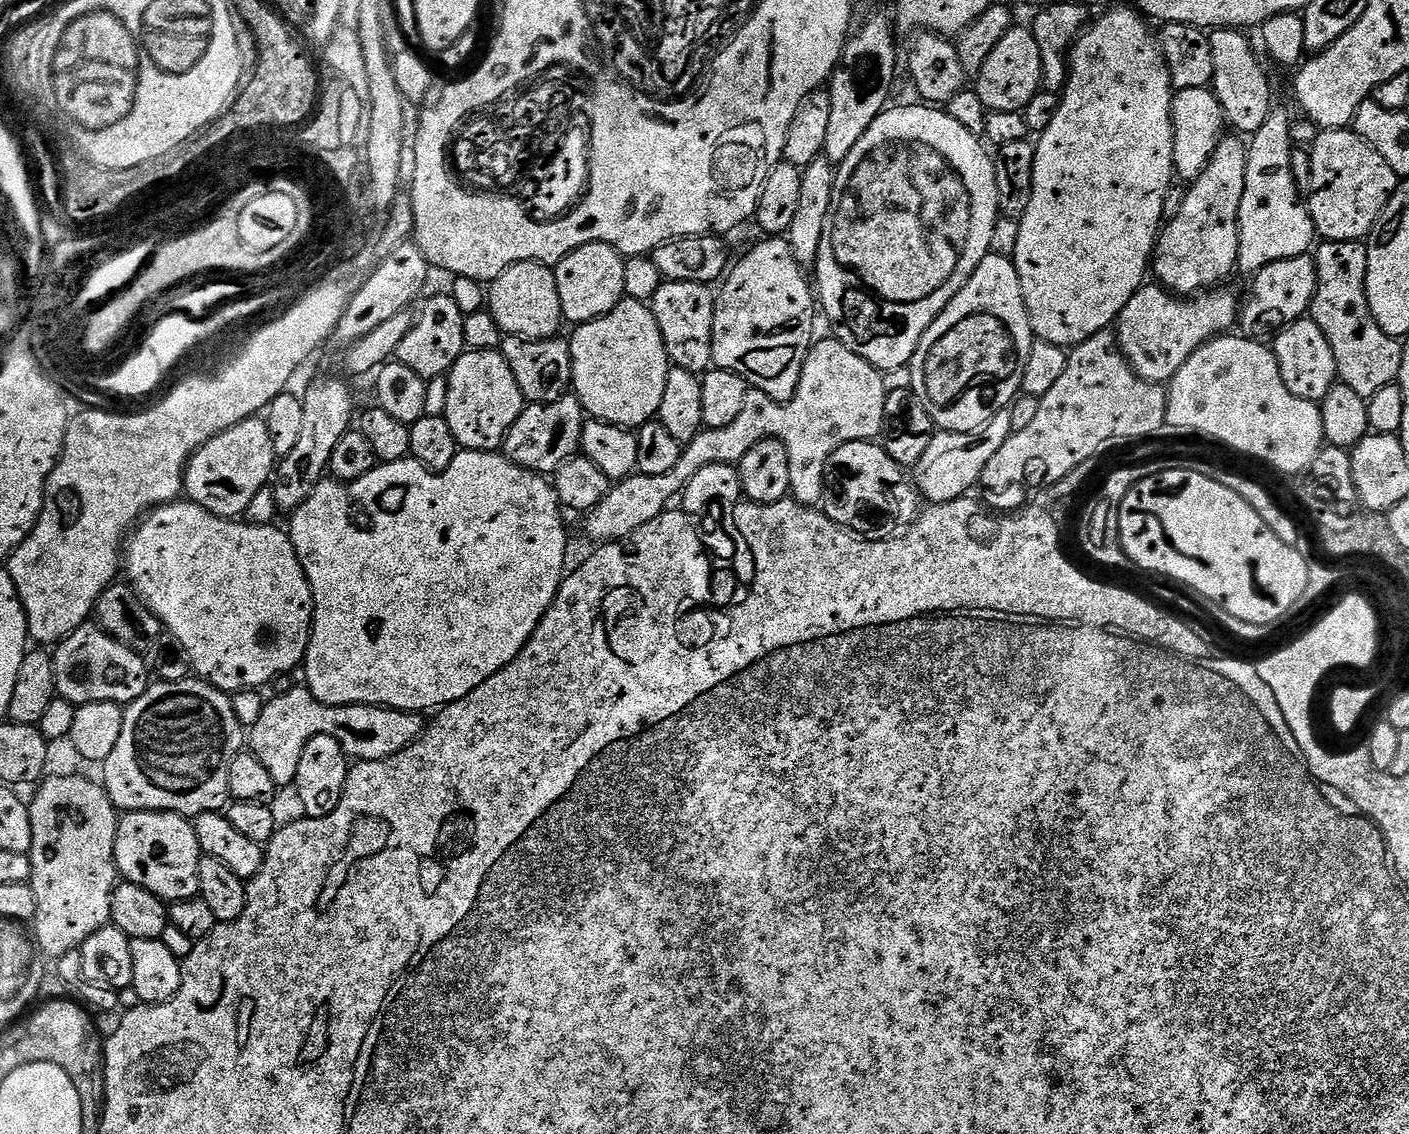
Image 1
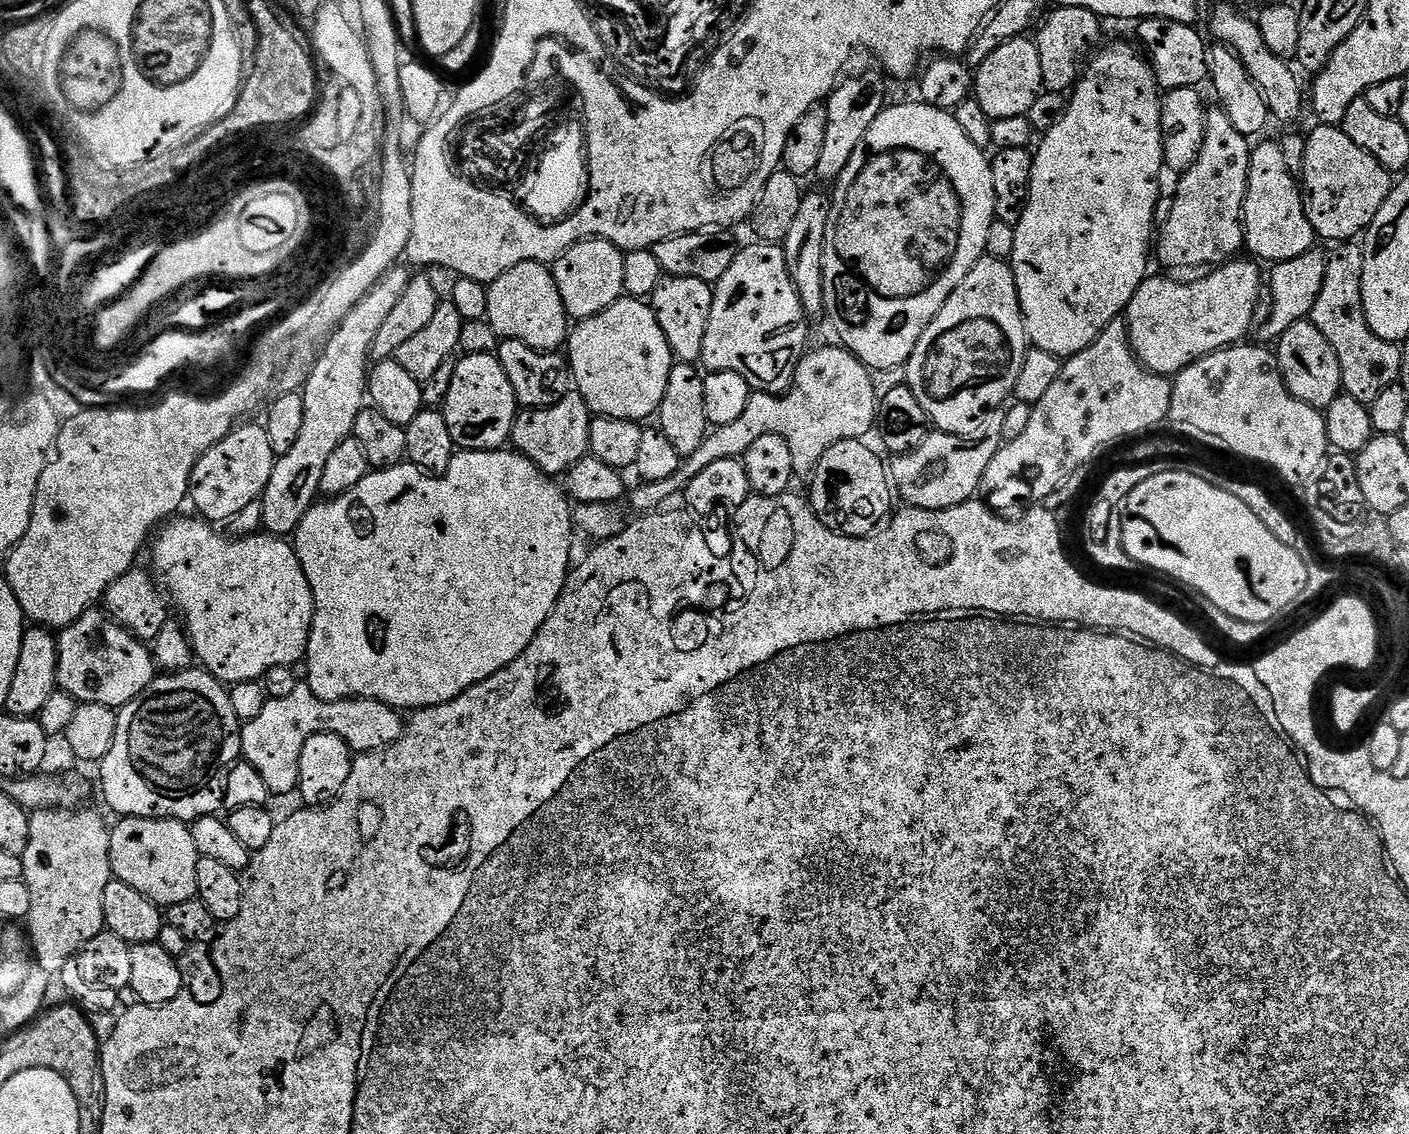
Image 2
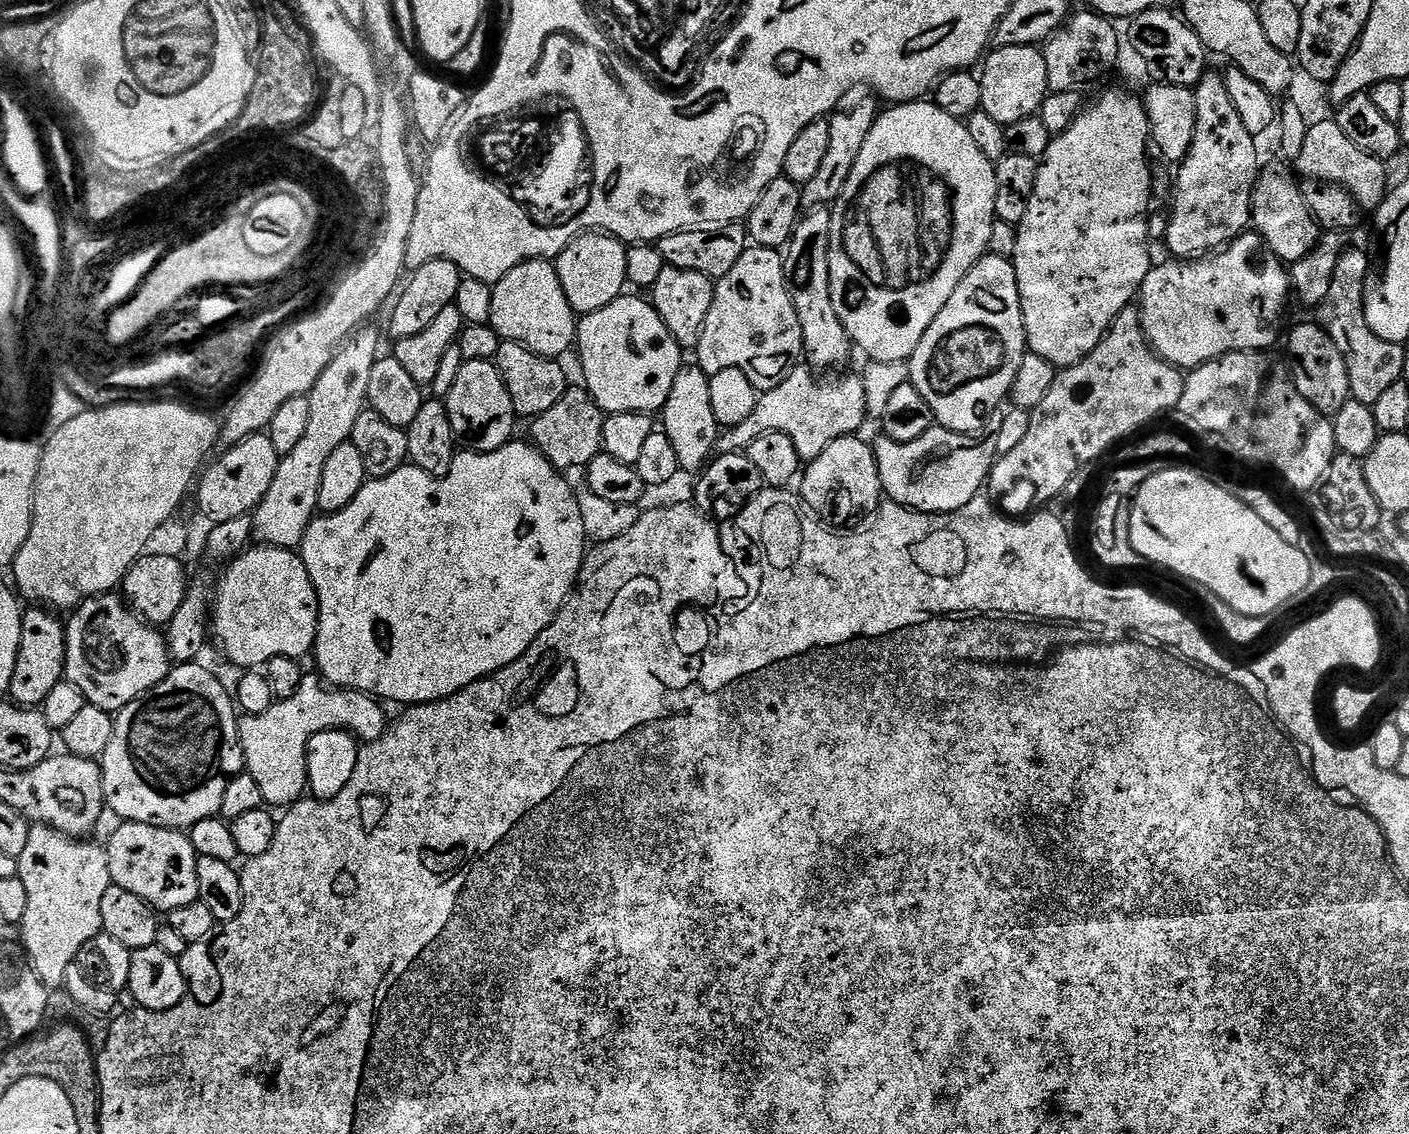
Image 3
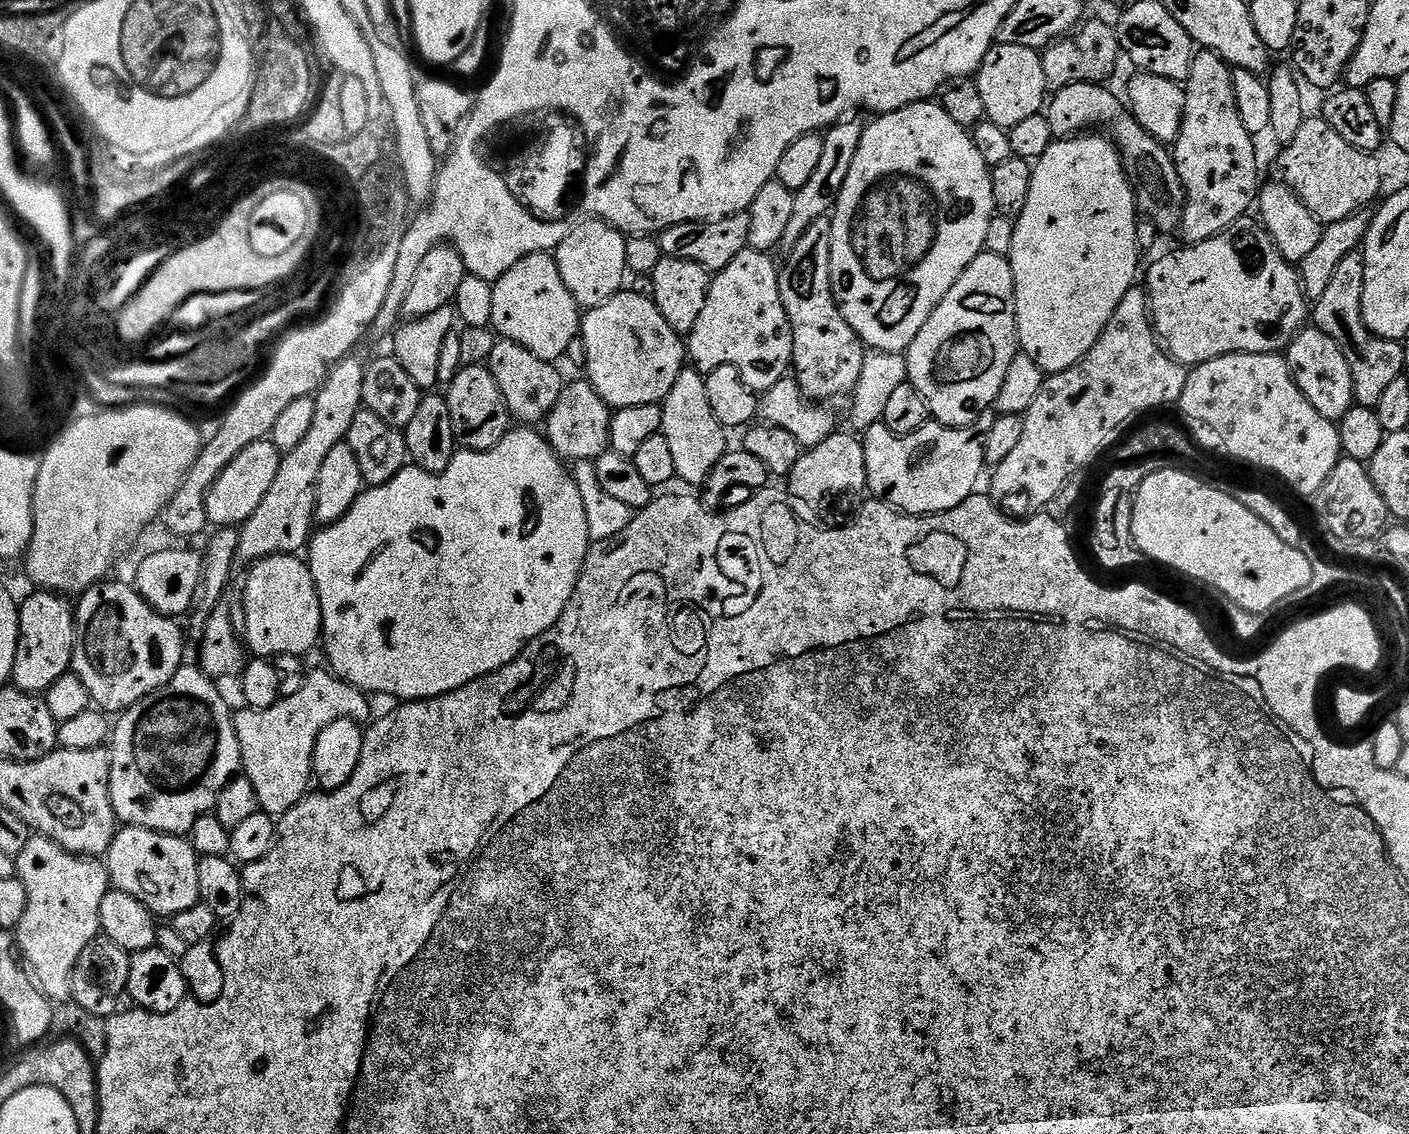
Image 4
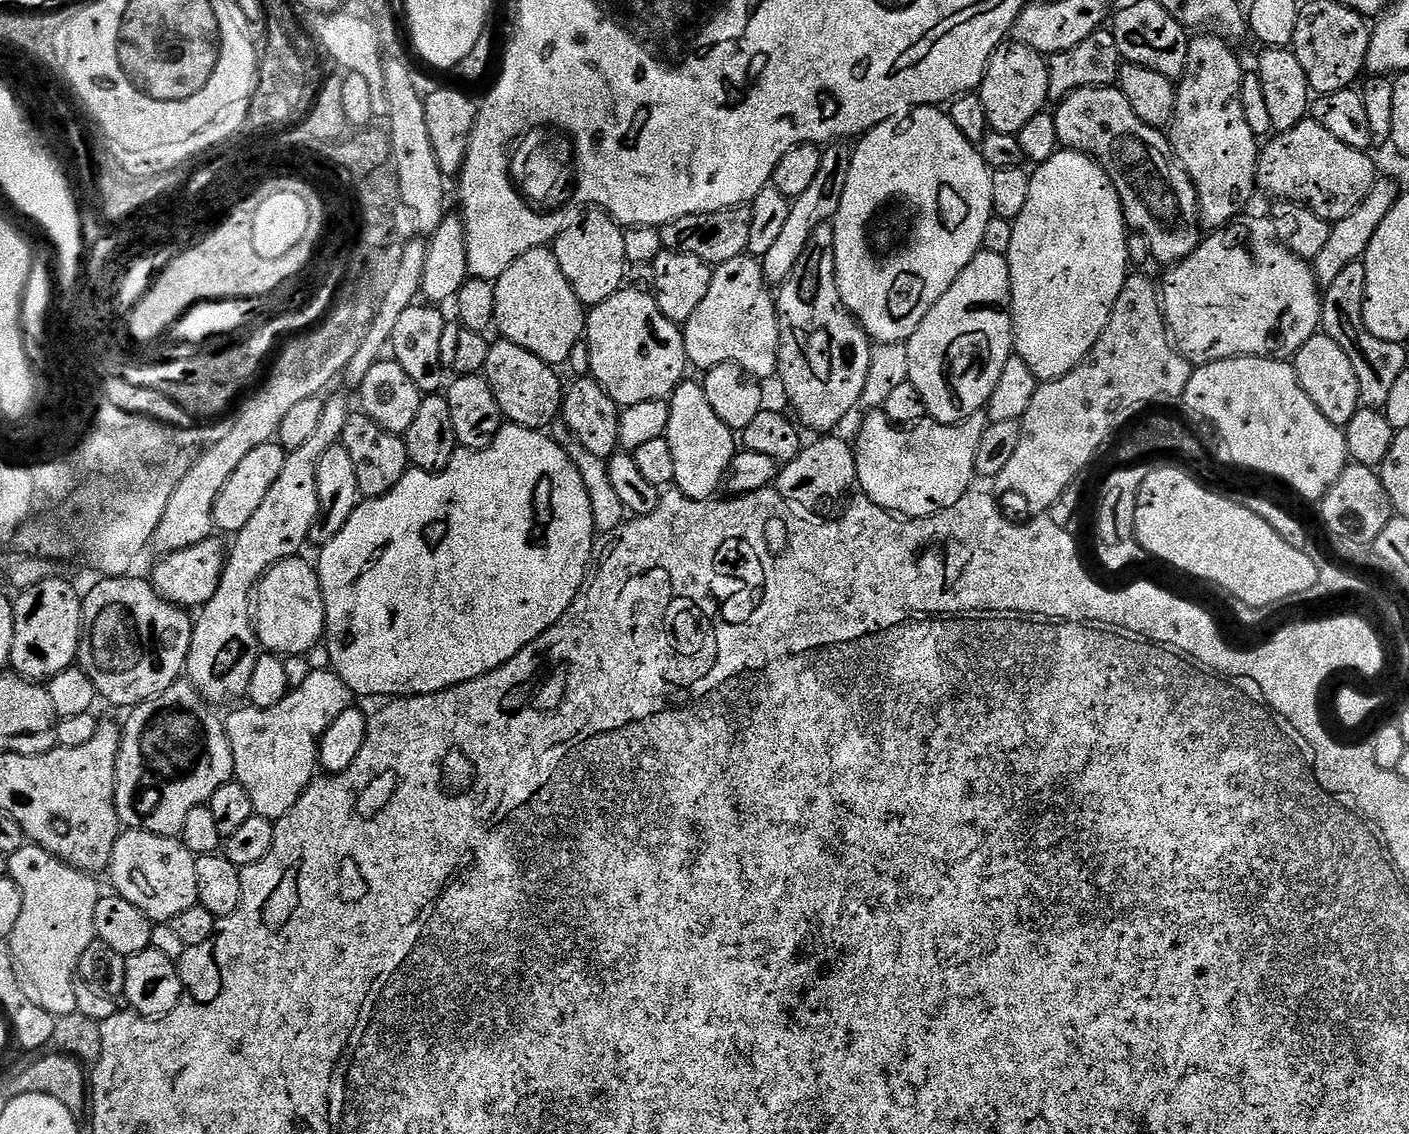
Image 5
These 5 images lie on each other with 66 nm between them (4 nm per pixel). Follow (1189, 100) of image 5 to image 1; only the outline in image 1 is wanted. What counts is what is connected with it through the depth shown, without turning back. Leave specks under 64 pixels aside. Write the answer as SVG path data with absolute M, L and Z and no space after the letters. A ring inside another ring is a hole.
M1236 134L1225 135L1212 155L1212 160L1198 174L1198 178L1187 185L1184 192L1182 210L1171 217L1163 225L1156 241L1156 250L1150 265L1151 271L1156 272L1155 279L1169 292L1181 297L1192 298L1215 289L1228 275L1237 271L1238 246L1240 245L1240 227L1238 226L1238 210L1242 202L1242 190L1246 186L1246 162L1248 149L1245 141Z

